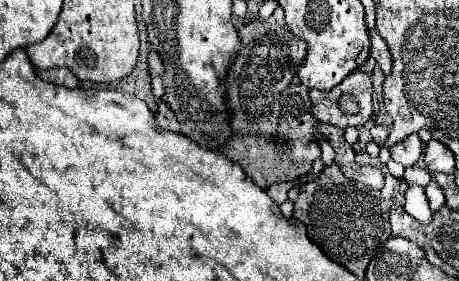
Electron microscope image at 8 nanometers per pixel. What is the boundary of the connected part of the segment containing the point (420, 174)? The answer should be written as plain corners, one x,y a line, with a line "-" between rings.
411,166
411,168
405,170
403,180
405,180
409,186
411,186
411,184
419,184
419,186
425,188
425,186
431,182
431,174
429,174
425,168
421,168
421,166

